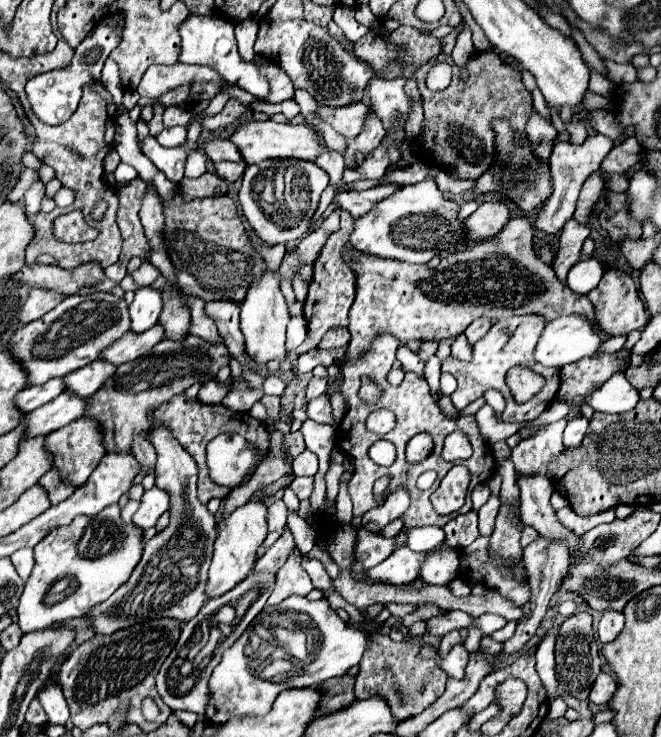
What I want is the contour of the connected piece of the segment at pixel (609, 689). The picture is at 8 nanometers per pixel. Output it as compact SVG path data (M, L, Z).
M600 672L594 686L592 686L592 690L590 690L590 702L592 704L606 704L612 698L614 690L616 690L614 678L606 672Z

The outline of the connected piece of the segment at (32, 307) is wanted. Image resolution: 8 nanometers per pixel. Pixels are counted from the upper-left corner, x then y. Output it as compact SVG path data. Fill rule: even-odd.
M32 288L30 294L28 294L28 300L20 308L18 320L22 324L34 322L34 320L42 318L46 312L50 312L60 302L62 302L62 296L58 296L56 292L46 292L46 290L40 290L40 288Z

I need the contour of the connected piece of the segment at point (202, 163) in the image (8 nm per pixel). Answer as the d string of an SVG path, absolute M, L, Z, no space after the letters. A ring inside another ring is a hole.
M200 150L188 152L186 164L184 164L184 176L186 178L198 178L206 172L206 168L208 168L208 158Z

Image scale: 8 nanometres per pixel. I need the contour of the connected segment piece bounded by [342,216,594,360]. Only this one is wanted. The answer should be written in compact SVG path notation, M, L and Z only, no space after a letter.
M512 218L496 236L464 252L448 254L436 268L362 254L352 246L342 248L342 260L356 276L356 300L348 312L352 340L346 360L362 356L378 332L390 332L398 336L400 344L406 344L408 340L454 338L474 318L504 320L516 314L536 314L550 322L558 316L578 314L594 320L588 296L572 292L556 278L552 266L534 254L534 234L530 218Z

